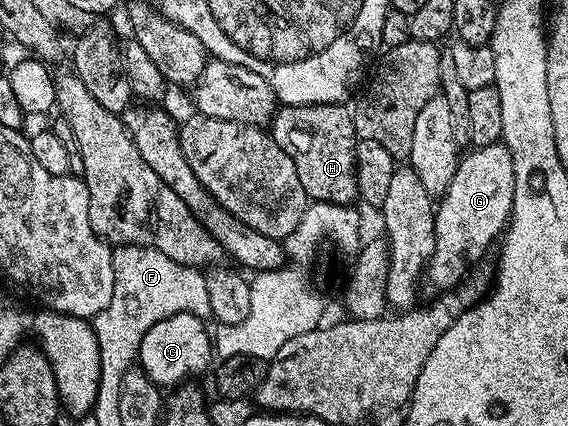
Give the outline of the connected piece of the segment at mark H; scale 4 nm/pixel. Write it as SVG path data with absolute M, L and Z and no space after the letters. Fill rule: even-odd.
M345 104L282 105L272 118L272 136L296 163L300 187L311 202L353 206L359 200L356 147L360 140L354 131L354 115Z

